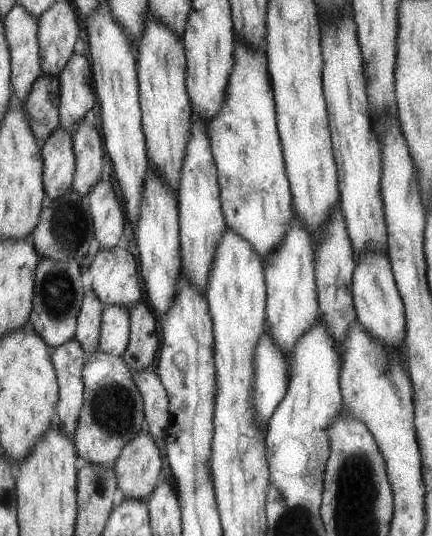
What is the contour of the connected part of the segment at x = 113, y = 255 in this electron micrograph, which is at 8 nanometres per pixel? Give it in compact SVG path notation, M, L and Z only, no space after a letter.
M117 246L111 249L100 249L95 254L95 258L88 267L91 275L90 289L95 297L101 301L103 307L110 305L129 306L141 299L141 285L139 285L139 273L137 273L137 263L133 255Z

